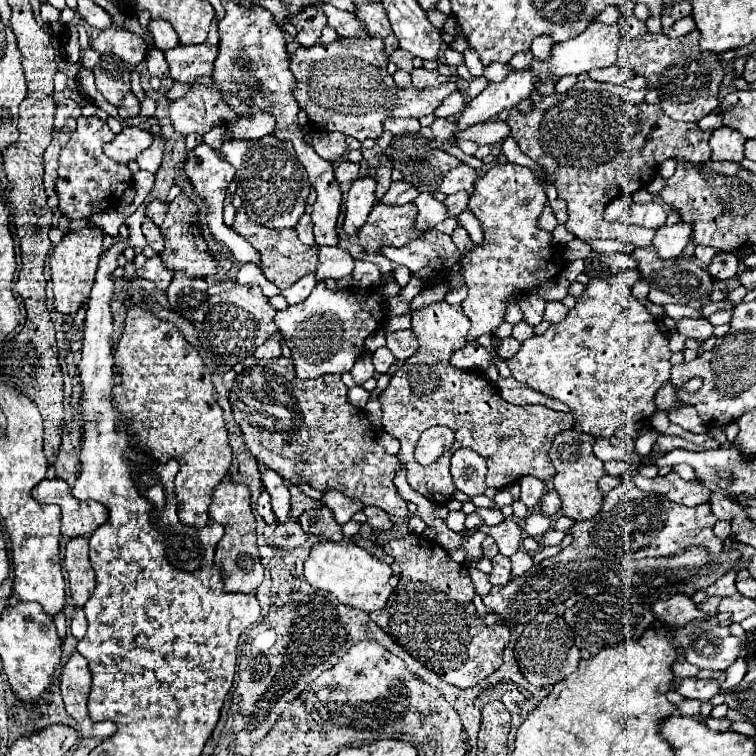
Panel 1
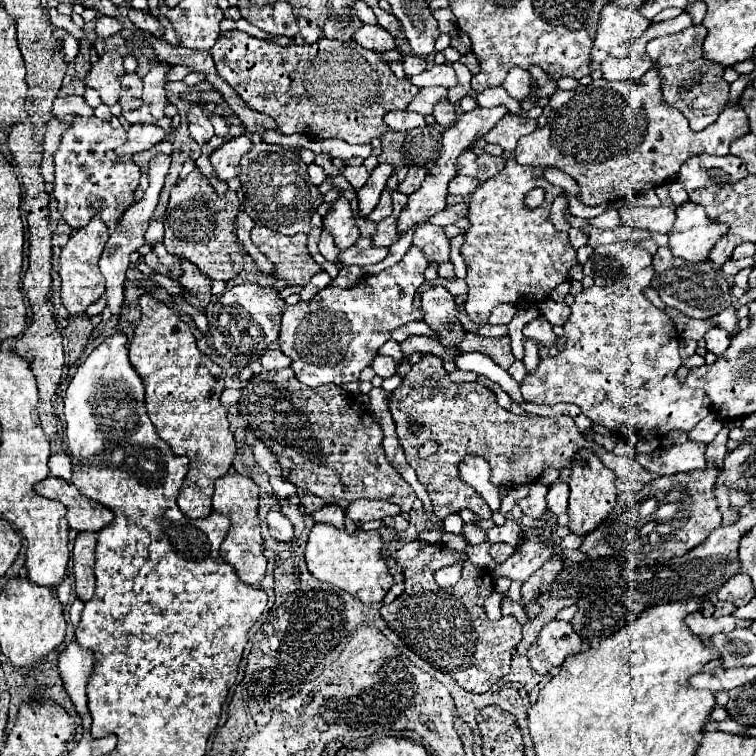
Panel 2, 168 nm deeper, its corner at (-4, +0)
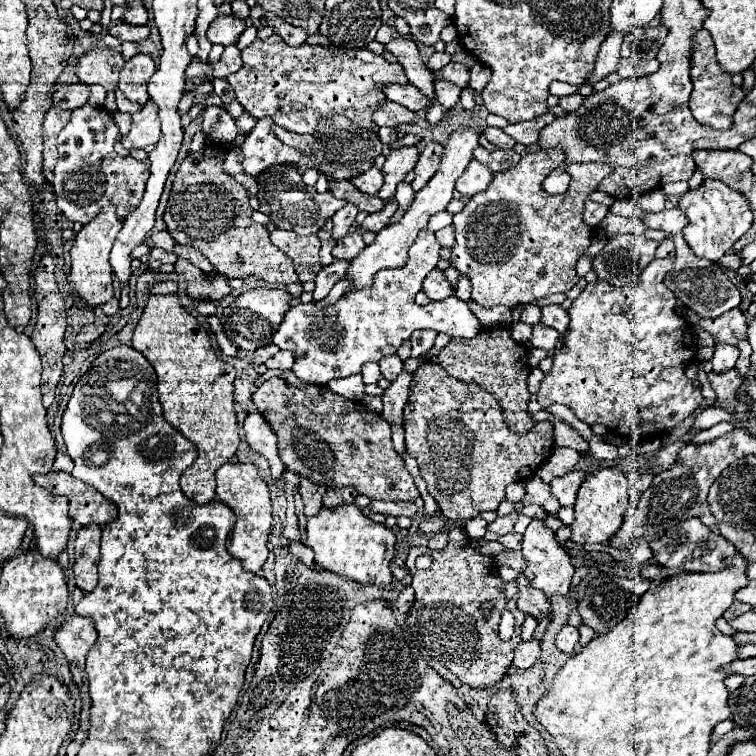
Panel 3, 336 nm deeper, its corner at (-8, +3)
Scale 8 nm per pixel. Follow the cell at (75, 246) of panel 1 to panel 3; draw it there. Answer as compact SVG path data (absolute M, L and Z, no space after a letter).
M108 205L90 223L86 223L74 239L74 245L72 245L72 251L70 251L72 283L78 291L78 295L82 299L86 299L88 305L92 305L92 307L104 305L104 303L112 301L112 297L114 297L114 293L112 293L114 291L114 287L112 287L112 267L108 263L108 255L110 255L114 237L120 231L120 227L122 227L122 219L116 217L116 207Z

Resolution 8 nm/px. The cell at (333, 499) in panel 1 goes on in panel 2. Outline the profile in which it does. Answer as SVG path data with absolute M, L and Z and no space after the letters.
M356 500L346 508L346 518L354 522L382 520L384 516L394 516L394 514L400 514L400 508L384 500Z

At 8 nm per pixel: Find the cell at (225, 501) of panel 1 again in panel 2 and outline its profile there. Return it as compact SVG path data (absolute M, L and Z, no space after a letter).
M230 472L222 478L216 480L216 492L214 492L214 512L224 514L232 526L230 532L226 534L222 546L220 546L220 556L234 566L238 578L248 584L248 586L260 586L264 574L266 574L266 558L264 558L264 548L262 548L262 536L260 536L260 520L258 520L258 486L252 482L252 478Z

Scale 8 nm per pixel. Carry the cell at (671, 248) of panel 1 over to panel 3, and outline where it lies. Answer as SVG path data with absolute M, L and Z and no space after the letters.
M704 179L698 189L686 191L680 197L678 207L690 221L690 225L682 231L686 243L698 257L706 257L708 261L718 261L722 255L726 255L754 221L748 199L742 193L730 189L726 183L714 179Z

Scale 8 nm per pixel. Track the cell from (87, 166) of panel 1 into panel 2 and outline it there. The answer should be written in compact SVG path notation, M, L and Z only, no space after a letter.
M76 116L72 128L64 132L62 144L54 154L56 180L54 198L62 218L72 228L86 226L92 218L104 222L116 222L124 210L134 204L134 190L140 182L140 168L134 162L112 162L106 158L106 150L114 150L118 144L126 142L126 130L114 130L108 122L96 116L80 118Z

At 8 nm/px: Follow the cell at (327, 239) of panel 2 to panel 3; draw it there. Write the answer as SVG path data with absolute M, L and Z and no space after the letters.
M348 203L344 209L340 209L340 211L332 217L332 221L334 221L332 237L334 237L334 239L342 239L342 237L348 233L350 225L356 221L356 215L358 215L358 207L352 205L352 203Z

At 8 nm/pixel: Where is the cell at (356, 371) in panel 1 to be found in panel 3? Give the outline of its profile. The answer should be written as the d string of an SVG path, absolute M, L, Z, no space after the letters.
M364 363L364 367L362 367L362 379L364 379L366 385L370 385L370 383L378 383L378 381L382 379L378 363Z

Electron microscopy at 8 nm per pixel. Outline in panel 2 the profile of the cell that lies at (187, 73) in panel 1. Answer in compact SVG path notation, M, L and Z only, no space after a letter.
M243 31L221 33L210 50L216 72L242 96L242 100L268 116L272 116L282 134L308 134L318 138L340 138L350 144L370 144L388 132L384 126L384 114L390 110L408 110L412 98L420 92L408 78L398 80L390 70L390 62L382 58L382 52L374 52L358 46L356 42L340 42L320 38L316 44L290 44L278 46L268 40L260 40Z

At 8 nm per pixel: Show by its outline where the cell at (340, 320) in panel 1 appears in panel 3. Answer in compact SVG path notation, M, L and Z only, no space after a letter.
M422 229L408 251L408 263L396 271L376 273L372 287L350 291L340 297L336 305L324 311L318 311L316 303L300 303L290 307L274 335L274 345L294 353L292 371L296 377L312 385L326 385L330 379L356 375L366 361L380 361L386 355L394 355L400 343L416 329L434 329L452 337L474 337L480 333L480 321L458 297L428 303L426 307L414 303L414 295L420 291L424 277L440 259L438 253L440 243L434 233Z

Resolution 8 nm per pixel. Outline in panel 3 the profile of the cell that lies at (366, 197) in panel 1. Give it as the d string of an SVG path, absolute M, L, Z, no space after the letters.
M400 147L400 149L390 151L390 155L386 157L386 163L384 163L384 169L382 169L384 185L378 193L380 199L388 201L394 197L396 185L402 183L404 177L416 167L418 157L420 157L418 147Z

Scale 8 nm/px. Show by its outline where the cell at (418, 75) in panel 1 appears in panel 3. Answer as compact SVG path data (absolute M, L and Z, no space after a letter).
M448 63L444 69L440 69L438 73L434 75L444 75L444 79L456 83L458 87L468 87L468 81L470 81L470 73L468 73L468 67L462 65L462 63Z

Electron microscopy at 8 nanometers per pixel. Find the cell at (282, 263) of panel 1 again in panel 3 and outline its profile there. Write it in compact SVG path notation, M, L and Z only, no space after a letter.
M274 229L270 233L272 243L284 251L296 265L296 273L300 277L302 283L306 281L314 281L318 271L322 269L320 265L320 239L316 235L296 235L292 231L282 231L282 229Z

